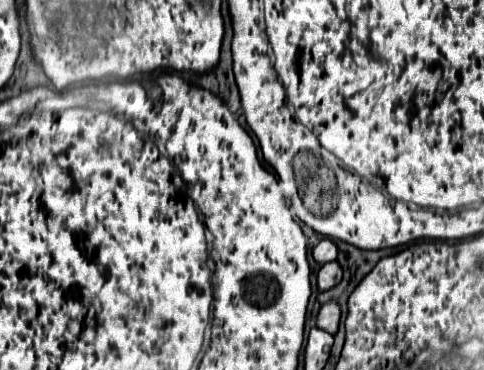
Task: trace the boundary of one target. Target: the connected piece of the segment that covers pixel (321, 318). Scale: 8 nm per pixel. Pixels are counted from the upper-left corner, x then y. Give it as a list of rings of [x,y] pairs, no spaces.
[[[326,302],[318,316],[316,316],[316,328],[324,330],[324,332],[330,332],[330,334],[336,334],[338,330],[338,322],[340,322],[340,308],[336,302]]]

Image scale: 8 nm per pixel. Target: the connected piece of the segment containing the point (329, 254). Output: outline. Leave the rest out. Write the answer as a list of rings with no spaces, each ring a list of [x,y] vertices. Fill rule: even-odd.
[[[328,238],[320,240],[312,250],[312,258],[318,264],[328,264],[328,262],[336,260],[336,244],[332,240],[328,240]]]

